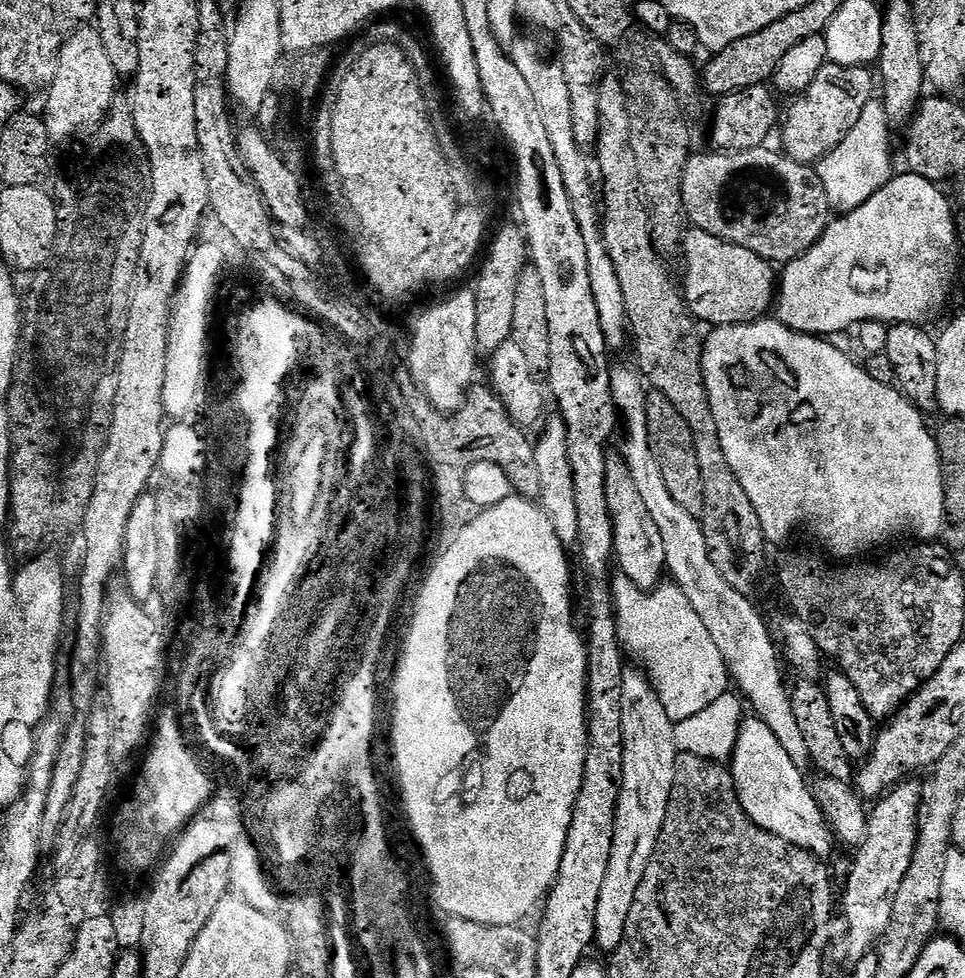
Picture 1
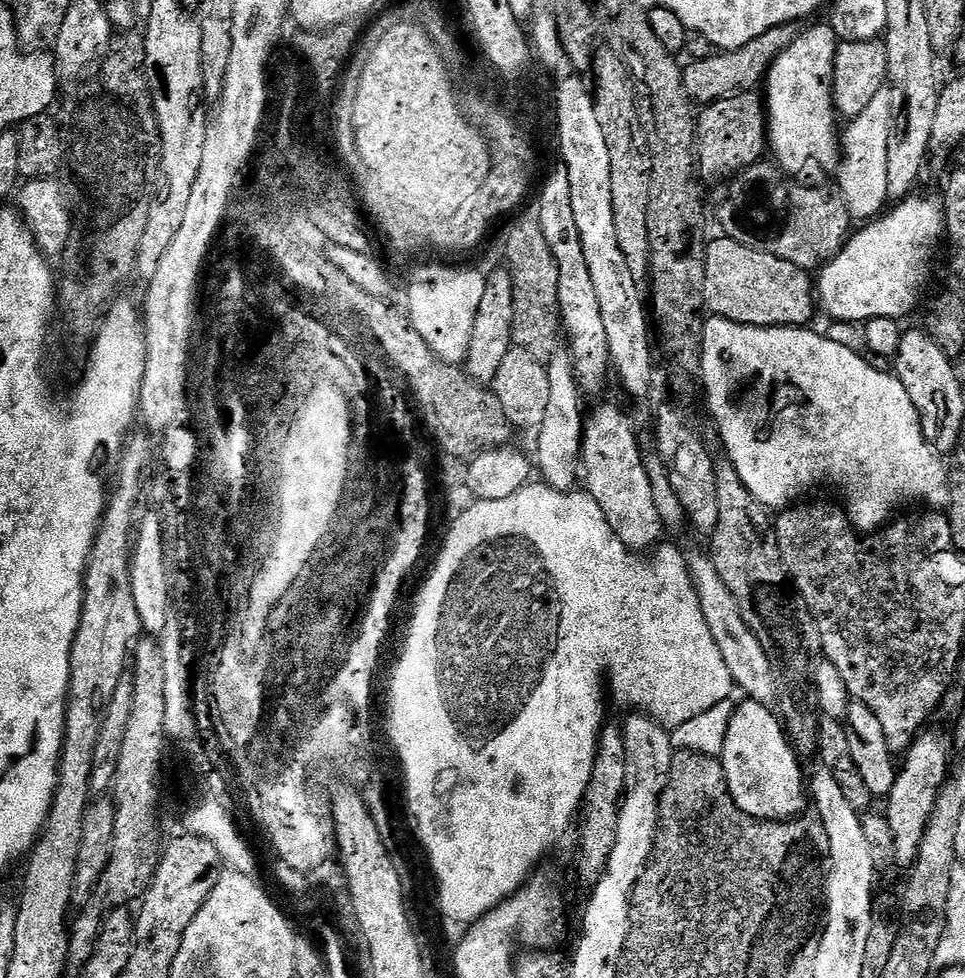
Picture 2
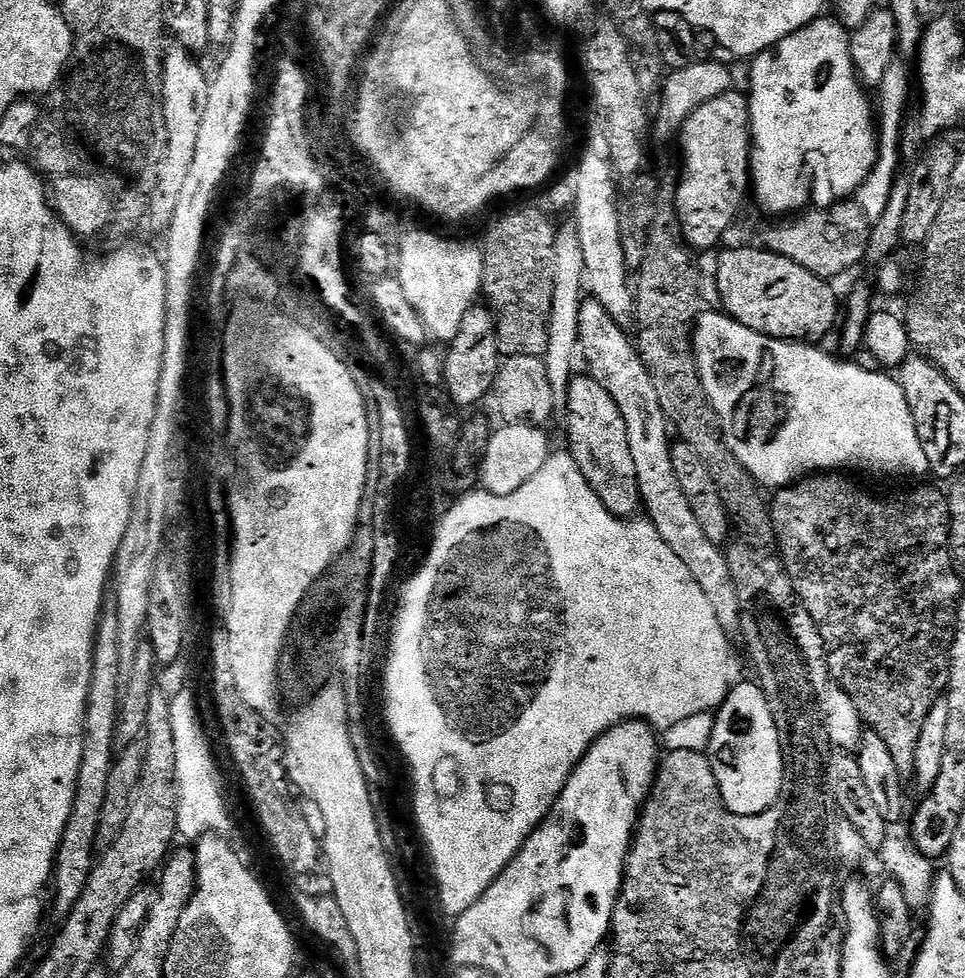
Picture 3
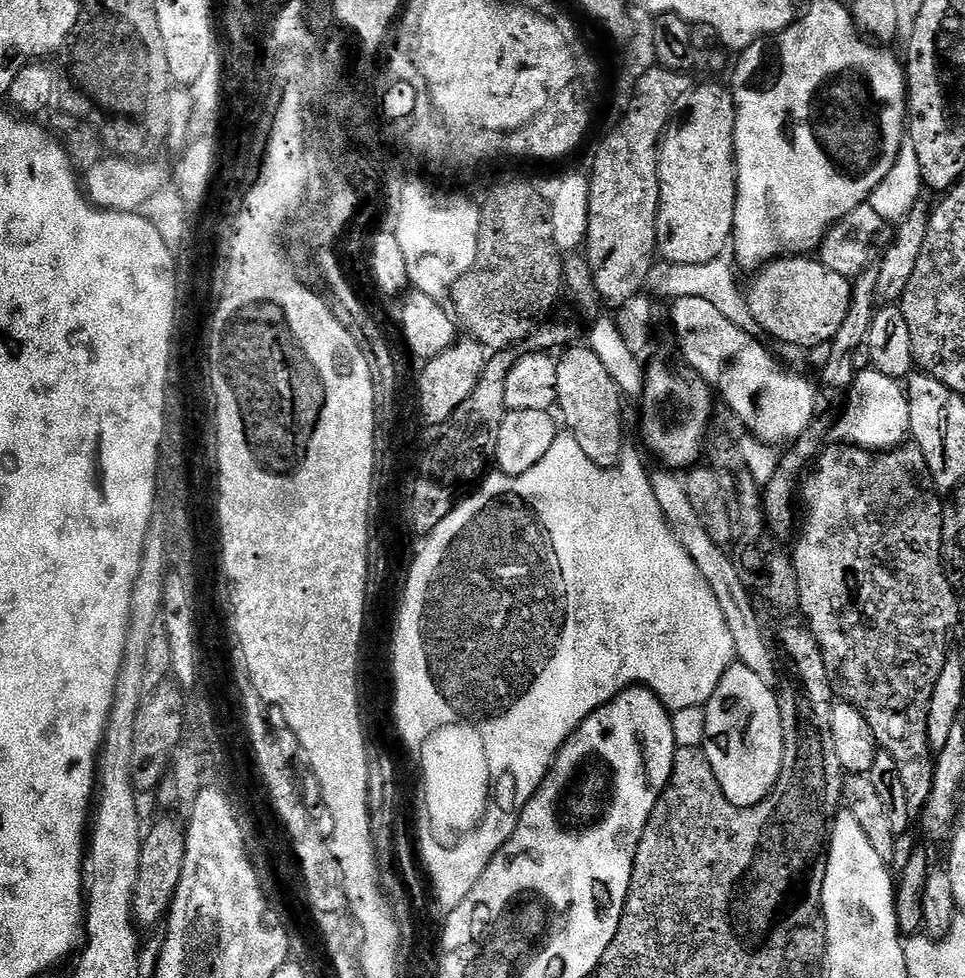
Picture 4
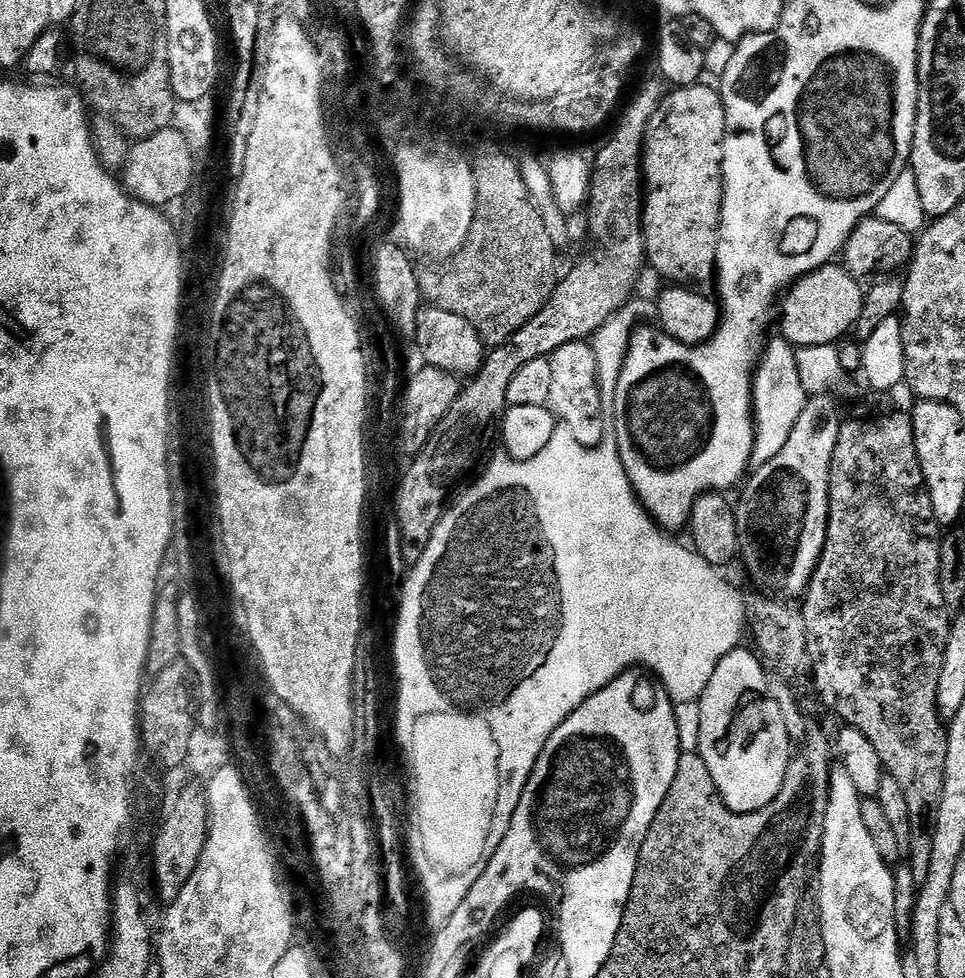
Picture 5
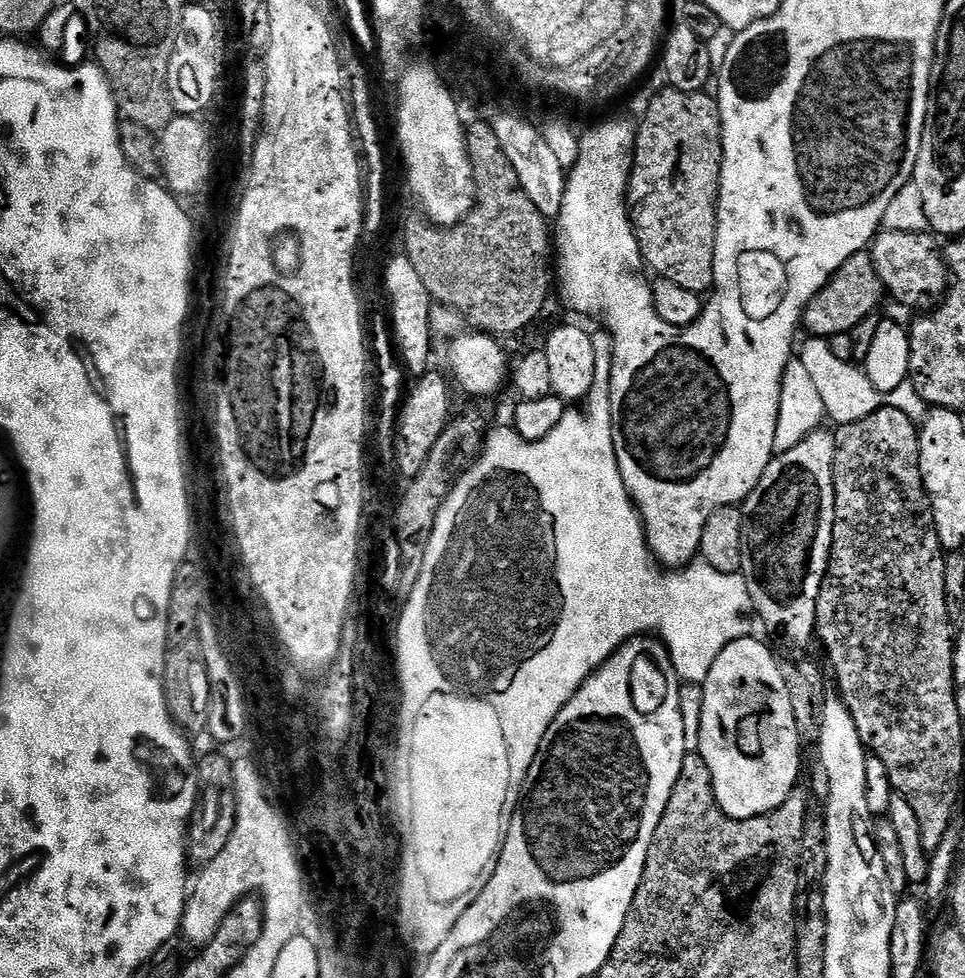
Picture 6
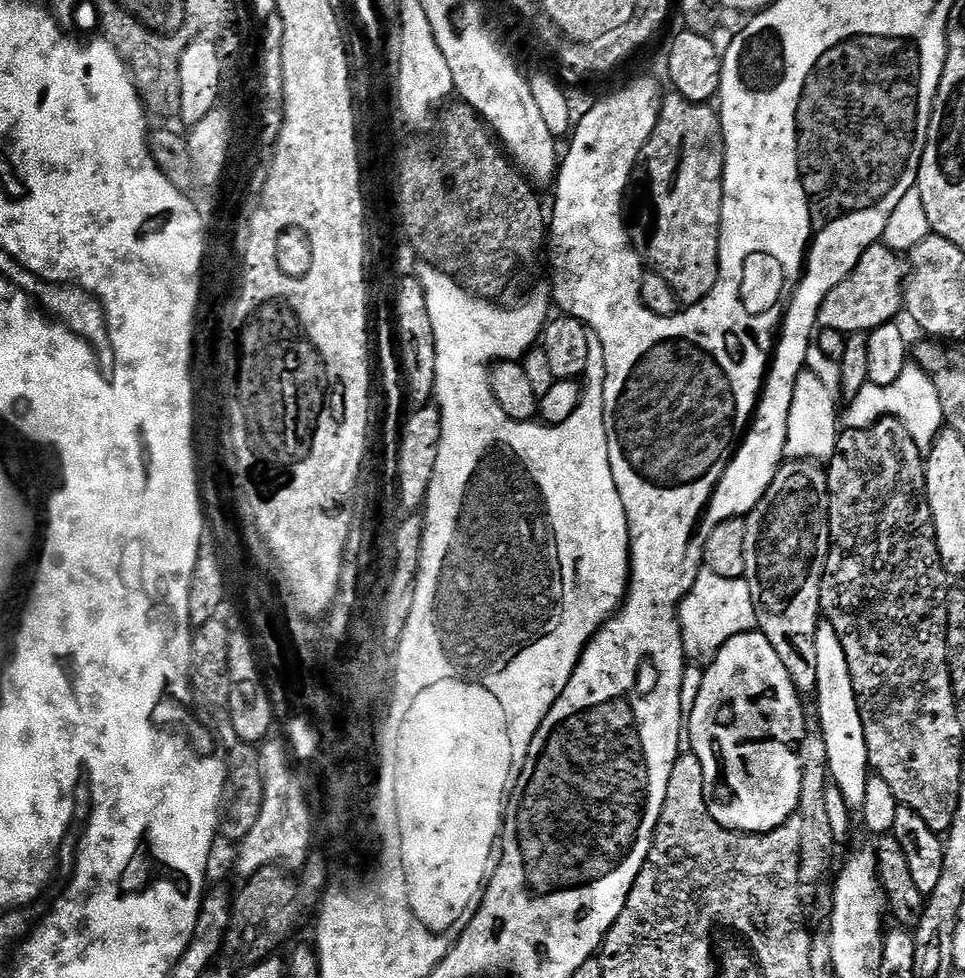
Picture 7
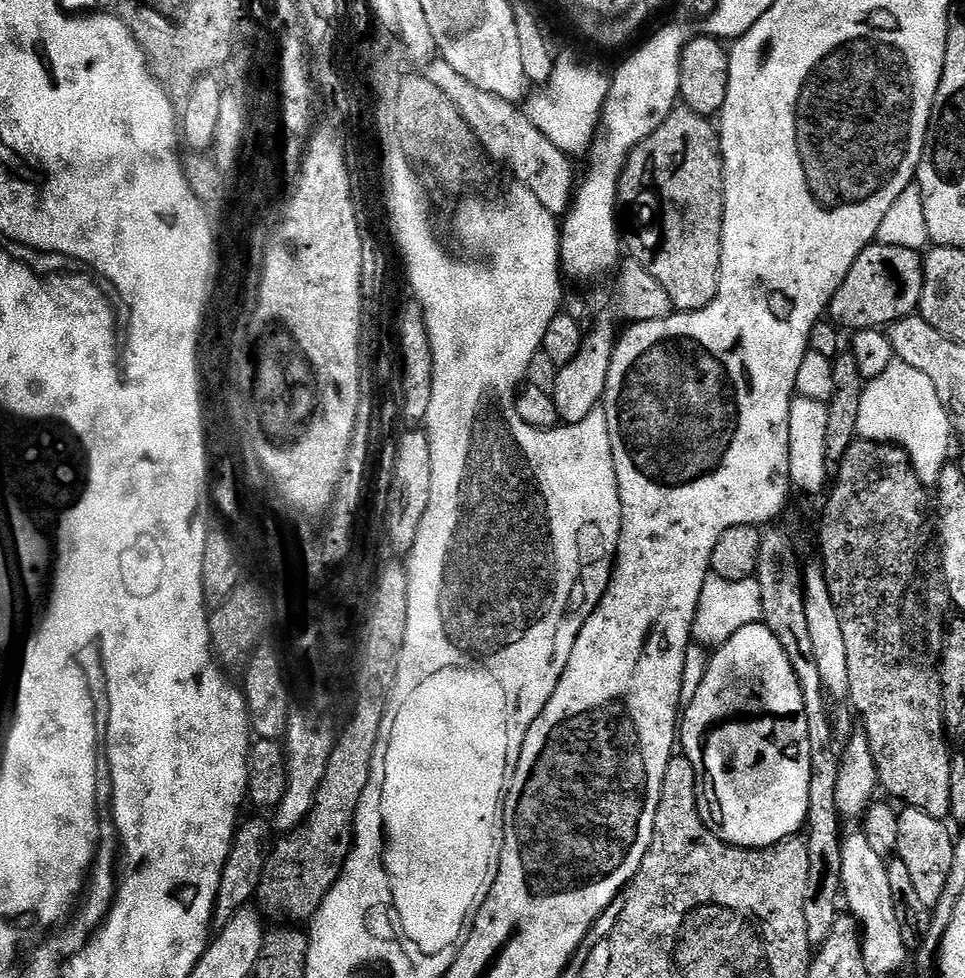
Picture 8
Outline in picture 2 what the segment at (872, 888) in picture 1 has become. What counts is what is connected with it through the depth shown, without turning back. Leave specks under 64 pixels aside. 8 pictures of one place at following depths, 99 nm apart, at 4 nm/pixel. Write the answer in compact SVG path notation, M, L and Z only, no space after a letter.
M931 730L921 732L907 752L903 753L896 781L886 798L886 817L892 835L892 852L897 862L904 864L903 866L911 866L916 861L918 846L922 846L922 834L926 834L934 802L938 798L940 787L948 779L949 771L948 744L938 733Z

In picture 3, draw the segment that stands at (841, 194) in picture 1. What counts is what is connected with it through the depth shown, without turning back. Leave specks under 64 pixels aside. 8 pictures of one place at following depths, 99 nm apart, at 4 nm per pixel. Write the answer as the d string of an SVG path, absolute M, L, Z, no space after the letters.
M903 59L892 61L886 74L882 77L878 89L878 143L880 145L880 157L876 159L874 170L866 178L864 185L860 187L858 202L862 210L868 216L869 221L875 222L886 210L886 204L890 201L890 194L898 179L896 167L900 164L900 127L904 124L904 115L908 112L908 99L914 96L914 80L908 77L908 68L903 64Z

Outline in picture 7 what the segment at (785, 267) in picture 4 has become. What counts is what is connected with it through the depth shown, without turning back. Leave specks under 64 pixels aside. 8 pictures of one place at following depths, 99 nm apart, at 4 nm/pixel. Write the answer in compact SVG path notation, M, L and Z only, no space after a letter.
M883 242L870 246L866 250L866 254L862 254L862 258L858 258L858 266L854 266L854 270L850 270L850 274L842 282L838 282L838 286L834 286L834 290L830 290L830 294L826 294L826 298L822 302L822 306L818 310L817 325L821 329L829 328L830 330L842 331L845 334L855 332L873 332L878 326L883 324L891 324L897 319L896 315L901 315L904 308L904 286L906 283L906 264L897 253L891 252Z

